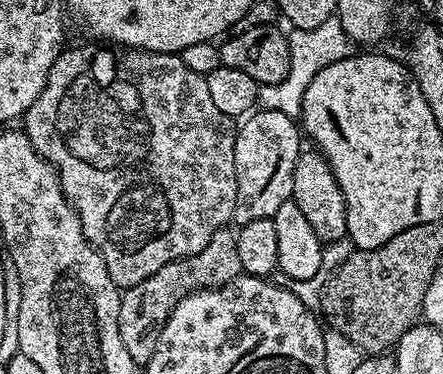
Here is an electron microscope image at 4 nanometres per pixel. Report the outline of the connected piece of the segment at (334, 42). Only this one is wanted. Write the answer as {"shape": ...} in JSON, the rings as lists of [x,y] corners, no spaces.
{"shape":[[[330,16],[325,22],[313,30],[292,29],[288,33],[290,50],[290,70],[289,74],[281,82],[262,85],[259,89],[258,103],[265,110],[275,109],[278,113],[295,118],[303,111],[303,100],[305,90],[309,83],[316,77],[317,73],[332,65],[335,61],[341,61],[354,53],[353,42],[344,32],[339,17]]]}

